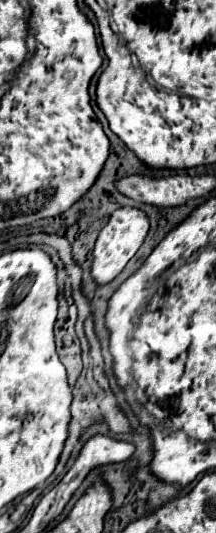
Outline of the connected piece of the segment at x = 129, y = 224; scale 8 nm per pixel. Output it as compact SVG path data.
M123 207L117 209L109 223L103 227L103 231L97 237L95 243L95 251L93 251L93 267L91 267L91 275L95 277L95 281L99 285L109 283L111 279L115 279L119 275L119 271L127 265L127 261L137 253L137 249L141 247L145 235L149 231L149 219L143 211L133 209L133 207Z

